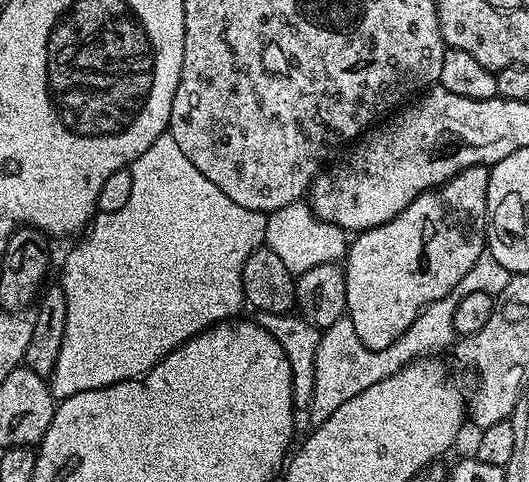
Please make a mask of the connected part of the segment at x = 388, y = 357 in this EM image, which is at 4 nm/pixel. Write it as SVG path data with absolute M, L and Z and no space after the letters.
M484 252L475 259L475 267L443 295L443 299L435 299L425 310L417 316L415 323L391 343L391 347L382 349L369 349L361 342L359 335L355 335L355 327L349 321L348 316L340 317L330 329L324 330L319 339L318 350L315 351L314 365L314 398L308 412L313 415L314 422L326 421L334 411L343 407L347 399L354 395L359 395L359 391L367 391L374 383L379 383L379 379L387 379L395 375L404 365L410 365L418 357L428 357L438 354L441 350L448 350L454 344L455 334L453 323L455 321L455 307L459 307L460 301L475 291L492 293L494 295L503 291L507 287L510 273L495 255Z

